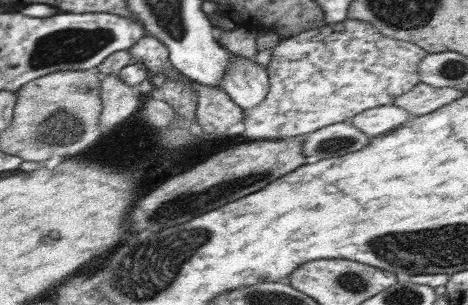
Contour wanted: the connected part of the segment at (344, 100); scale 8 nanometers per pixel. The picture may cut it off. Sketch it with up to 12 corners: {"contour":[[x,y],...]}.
{"contour":[[346,18],[281,40],[247,141],[392,105],[422,48]]}

